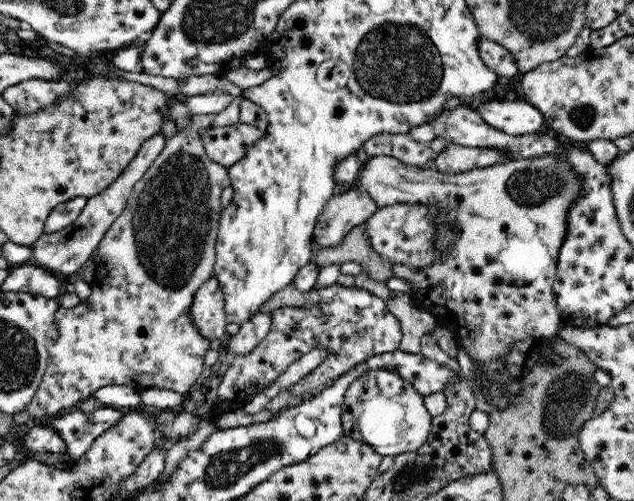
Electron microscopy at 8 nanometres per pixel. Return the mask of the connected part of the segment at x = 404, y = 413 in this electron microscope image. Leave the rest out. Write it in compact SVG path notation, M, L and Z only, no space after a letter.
M374 369L366 374L356 379L344 395L344 435L372 446L382 457L402 455L424 445L432 429L432 416L423 400L425 396L396 373Z

